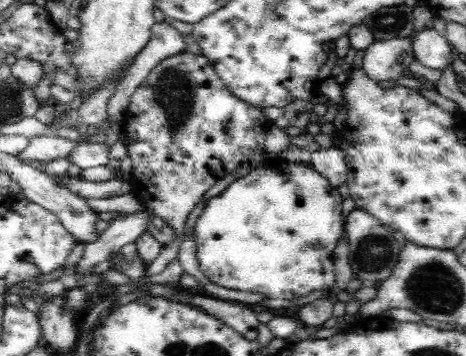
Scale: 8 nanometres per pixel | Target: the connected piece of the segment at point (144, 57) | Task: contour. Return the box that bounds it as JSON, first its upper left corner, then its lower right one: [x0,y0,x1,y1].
[108,22,188,123]

